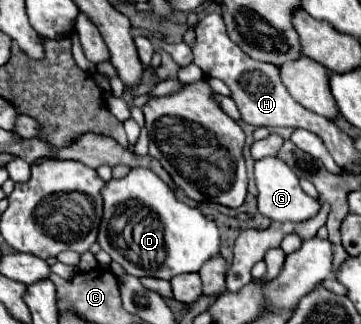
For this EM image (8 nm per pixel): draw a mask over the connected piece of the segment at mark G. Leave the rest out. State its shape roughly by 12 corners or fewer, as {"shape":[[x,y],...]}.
{"shape":[[278,157],[258,159],[258,209],[272,221],[306,221],[320,203]]}

